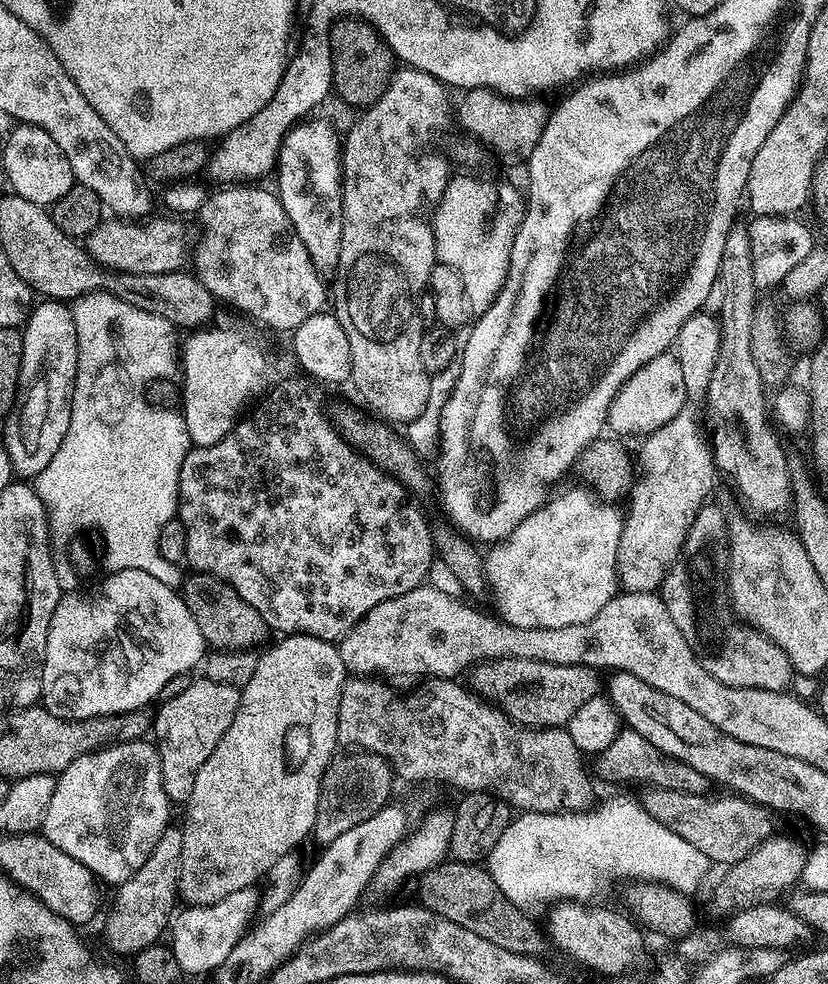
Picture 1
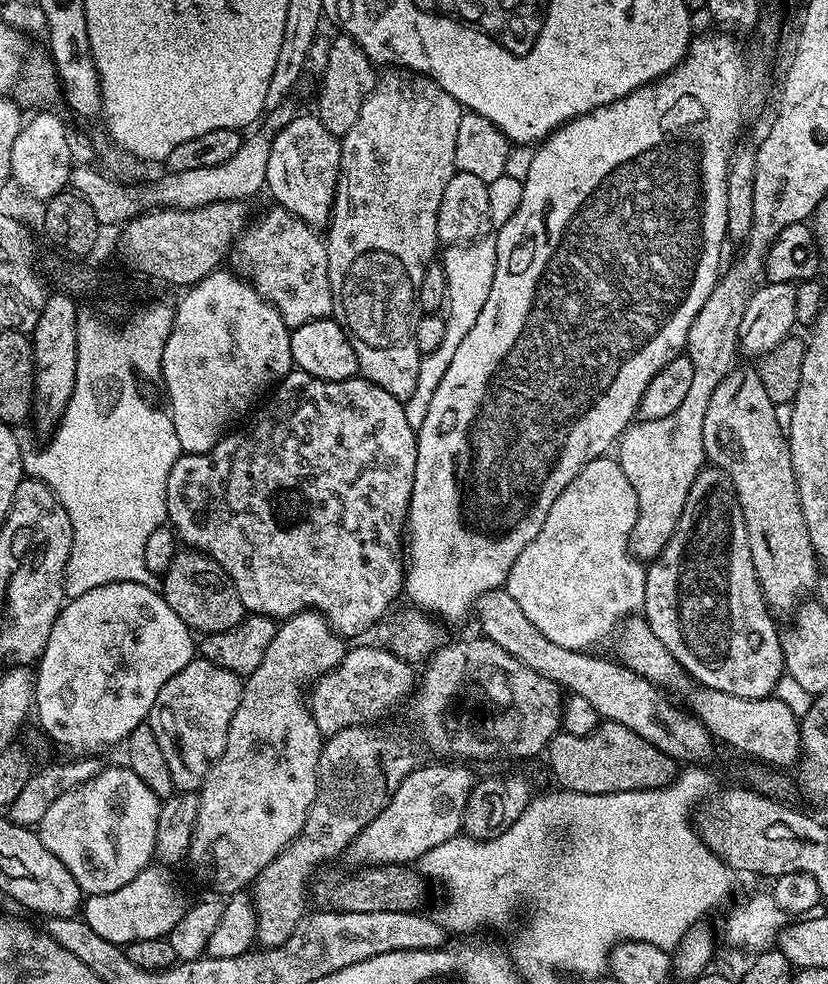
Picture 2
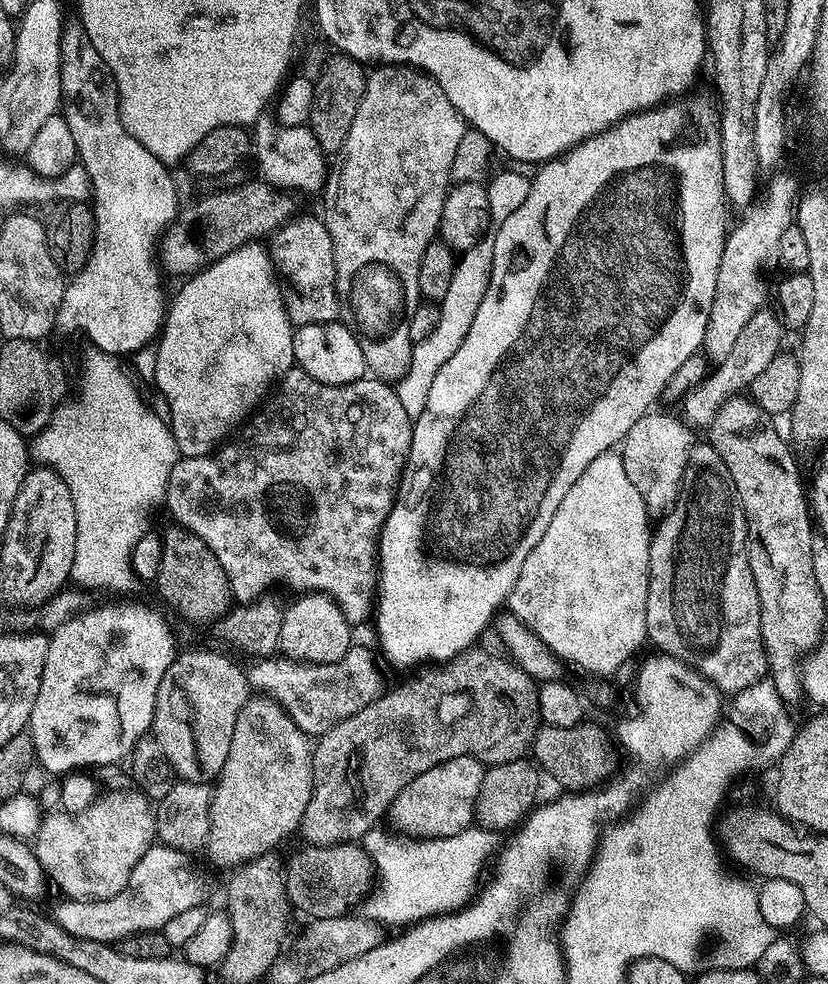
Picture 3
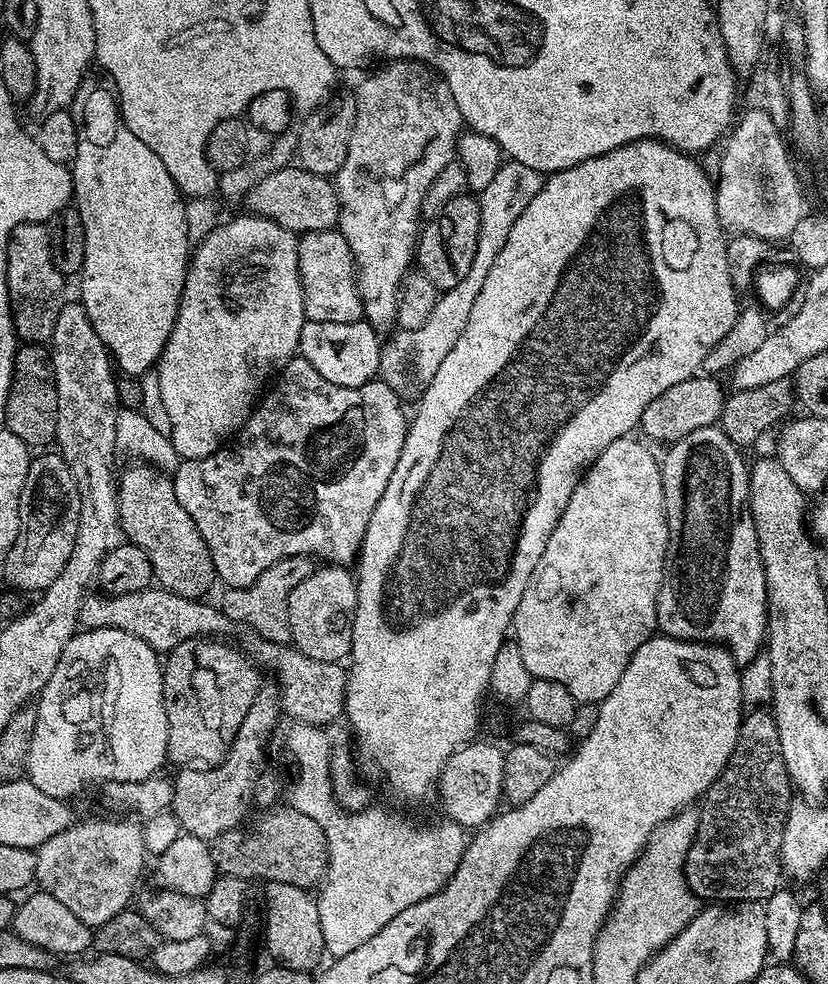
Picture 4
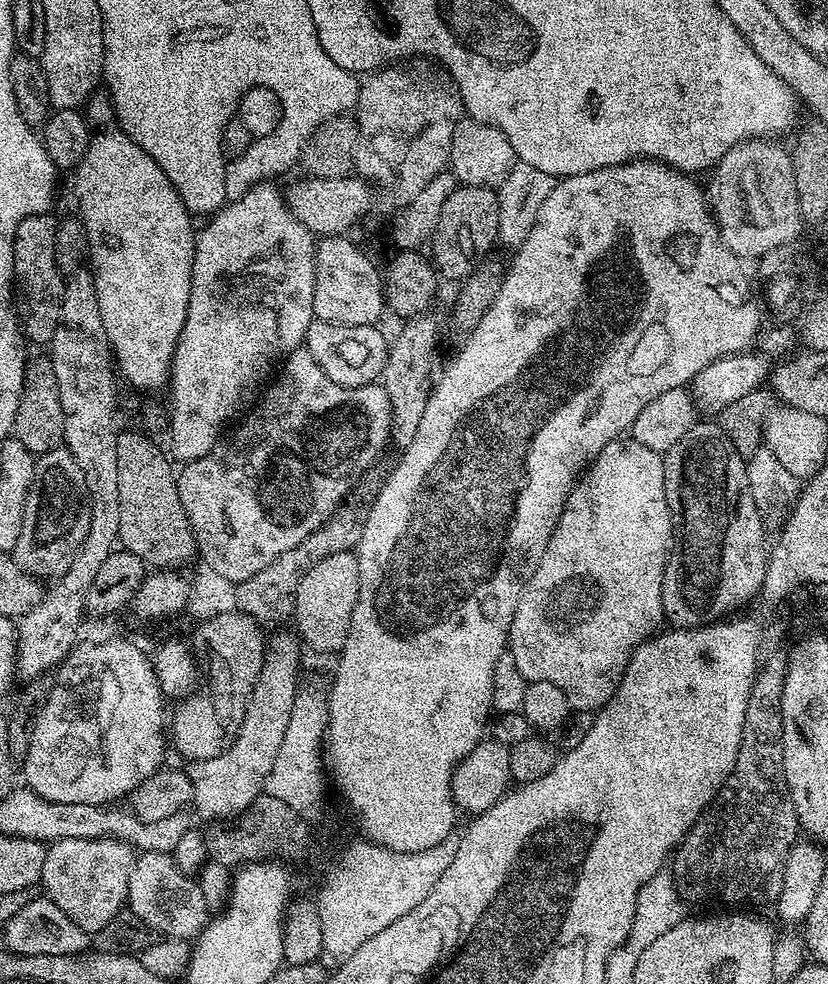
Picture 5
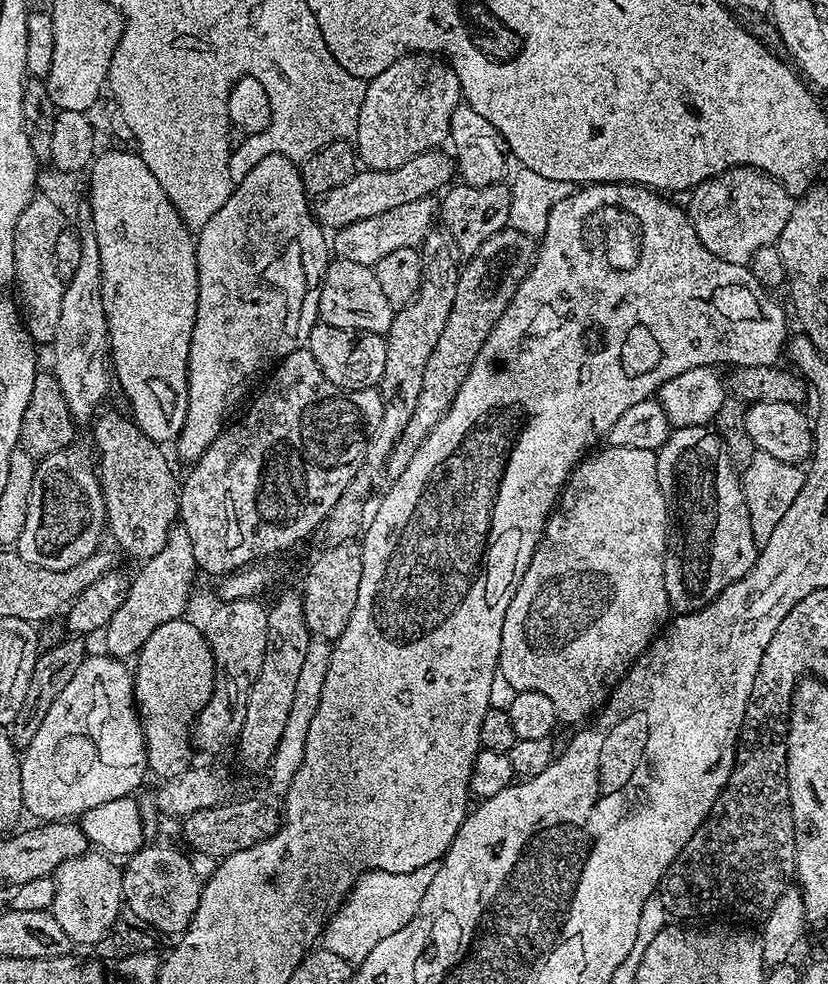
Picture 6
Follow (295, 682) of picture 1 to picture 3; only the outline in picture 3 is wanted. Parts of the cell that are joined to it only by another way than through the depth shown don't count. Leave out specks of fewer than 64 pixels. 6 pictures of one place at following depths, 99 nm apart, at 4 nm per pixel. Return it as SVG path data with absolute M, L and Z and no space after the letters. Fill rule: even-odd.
M309 592L295 597L292 605L284 608L282 618L282 638L279 651L294 660L305 660L307 664L338 662L346 650L353 647L353 625L348 623L344 611L336 601L323 592ZM250 698L246 702L234 726L234 739L230 742L230 754L226 756L226 766L222 766L219 776L214 781L212 794L212 806L210 814L210 834L206 845L206 853L220 868L235 869L241 864L247 864L249 860L255 860L258 856L271 853L275 844L280 844L288 835L299 829L302 818L306 814L306 806L312 797L312 750L310 737L284 713L279 706L267 698Z

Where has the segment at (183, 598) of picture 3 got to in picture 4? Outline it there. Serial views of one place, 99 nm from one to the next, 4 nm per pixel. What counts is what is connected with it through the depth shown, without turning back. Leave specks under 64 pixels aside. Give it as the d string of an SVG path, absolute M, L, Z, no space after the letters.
M147 462L129 464L132 465L118 476L118 506L123 539L146 550L155 583L159 587L191 600L207 597L212 583L218 580L216 567L202 534L198 534L198 526L194 526L194 518L186 514L182 502L178 502L178 494L174 494L172 476Z

